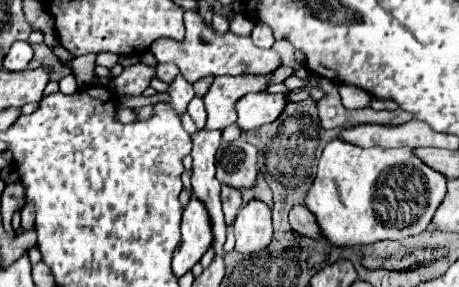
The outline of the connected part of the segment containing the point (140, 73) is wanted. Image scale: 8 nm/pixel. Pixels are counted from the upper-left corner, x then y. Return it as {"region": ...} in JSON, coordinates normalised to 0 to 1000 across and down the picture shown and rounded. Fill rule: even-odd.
{"region":[[[292,223],[292,230],[275,230],[270,251],[248,272],[248,314],[257,328],[283,328],[283,334],[305,334],[322,300],[327,279],[340,265],[340,237],[322,230],[322,223]]]}

